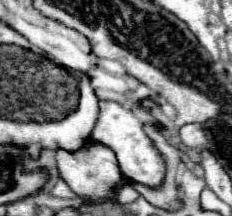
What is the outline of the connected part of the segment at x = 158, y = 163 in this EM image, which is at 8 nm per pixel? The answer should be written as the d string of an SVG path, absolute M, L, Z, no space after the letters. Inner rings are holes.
M99 102L99 108L101 114L93 132L89 134L89 140L99 142L115 152L121 176L125 180L135 184L145 184L149 188L159 188L165 178L165 162L157 152L157 148L153 146L153 142L149 140L149 136L145 134L143 122L133 114L133 110L127 110L117 102Z

